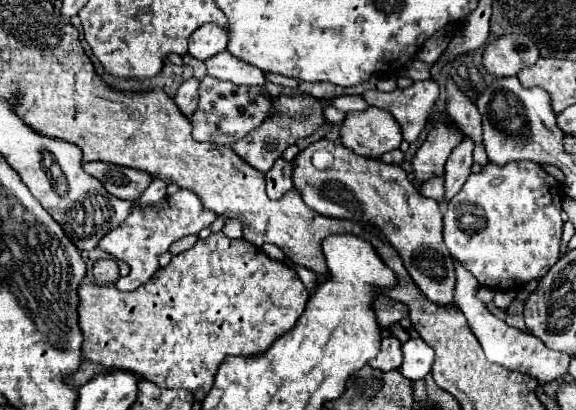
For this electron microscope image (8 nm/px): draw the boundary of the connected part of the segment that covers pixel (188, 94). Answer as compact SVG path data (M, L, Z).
M190 78L186 80L180 88L178 88L178 94L174 96L174 102L176 106L180 108L180 112L190 118L194 114L194 108L198 104L198 80L196 78Z

